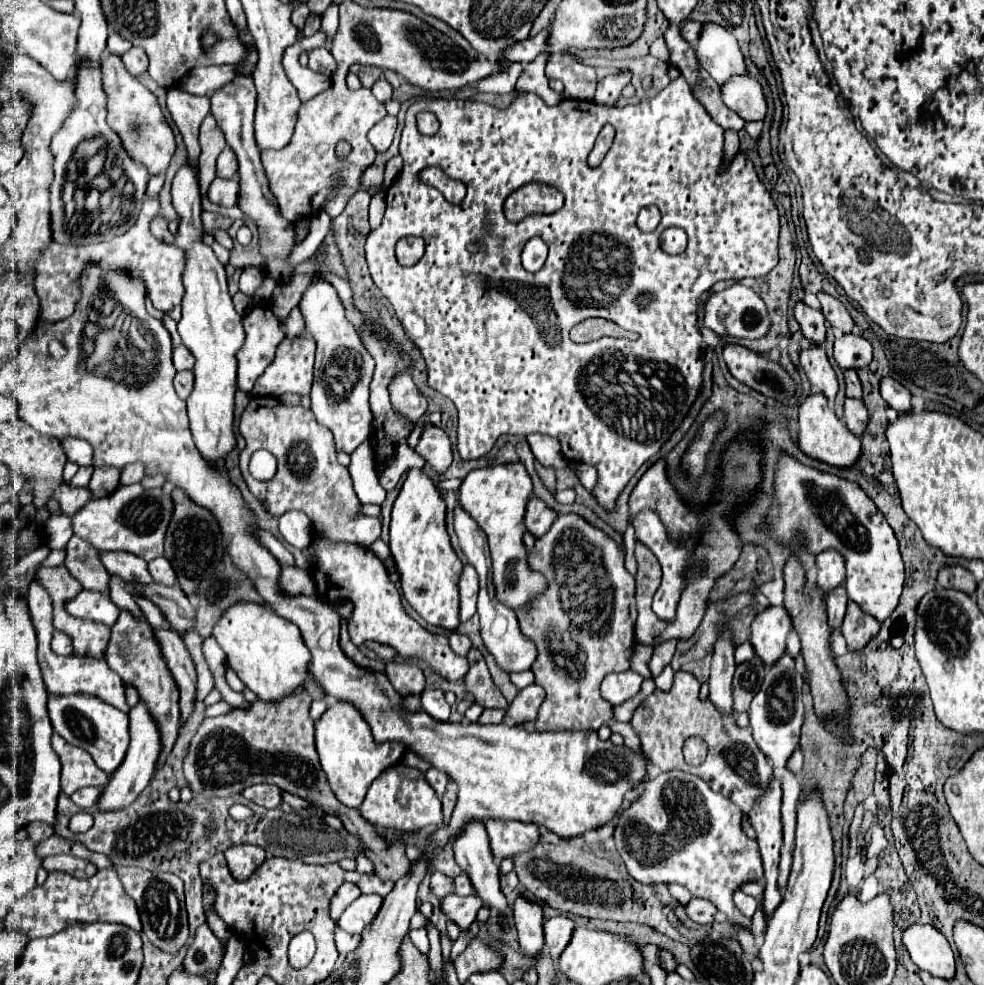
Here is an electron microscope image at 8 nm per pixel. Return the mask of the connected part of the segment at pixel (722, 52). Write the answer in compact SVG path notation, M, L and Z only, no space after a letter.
M716 24L704 26L696 46L696 56L720 86L732 76L740 76L746 72L738 40Z

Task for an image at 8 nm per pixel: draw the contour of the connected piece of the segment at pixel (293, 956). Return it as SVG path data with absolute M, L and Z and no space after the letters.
M308 932L296 934L290 942L290 948L288 948L290 966L292 968L304 968L312 960L314 950L316 950L316 944L314 944L312 934L308 934Z

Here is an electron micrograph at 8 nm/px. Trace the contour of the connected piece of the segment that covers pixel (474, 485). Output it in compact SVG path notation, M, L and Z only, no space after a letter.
M520 462L496 464L496 466L472 470L462 480L458 490L458 504L478 522L478 526L484 530L488 538L496 596L512 610L526 606L526 602L532 596L536 596L536 592L542 592L546 586L542 574L528 570L528 562L526 562L528 554L522 542L524 506L528 504L530 494L532 494L532 482L526 474L526 468Z

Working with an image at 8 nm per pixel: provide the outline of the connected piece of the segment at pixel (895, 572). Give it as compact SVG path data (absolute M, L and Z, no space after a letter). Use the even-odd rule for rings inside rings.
M782 454L776 472L776 498L770 510L770 526L764 526L766 532L772 530L776 538L782 538L786 544L800 532L806 536L806 548L816 556L822 550L834 548L846 558L846 590L850 600L854 600L866 614L874 616L878 622L884 622L892 610L898 606L898 598L904 586L904 562L898 552L898 540L888 526L884 514L880 514L870 498L864 498L864 492L852 482L824 474L810 466L802 466L792 456ZM840 502L852 518L840 522L834 514L832 522L824 522L824 510L832 512L832 504Z

